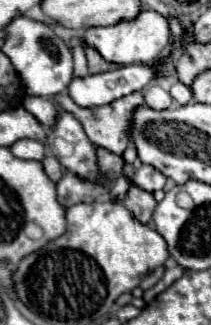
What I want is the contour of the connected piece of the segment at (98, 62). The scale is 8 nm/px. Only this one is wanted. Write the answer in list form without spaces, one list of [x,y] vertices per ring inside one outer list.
[[[82,41],[82,47],[86,51],[86,59],[88,59],[88,71],[90,73],[102,73],[102,71],[112,71],[112,69],[118,69],[120,65],[108,65],[108,61],[104,61],[100,57],[100,53],[96,53],[96,49],[92,49],[90,45],[86,45]]]

